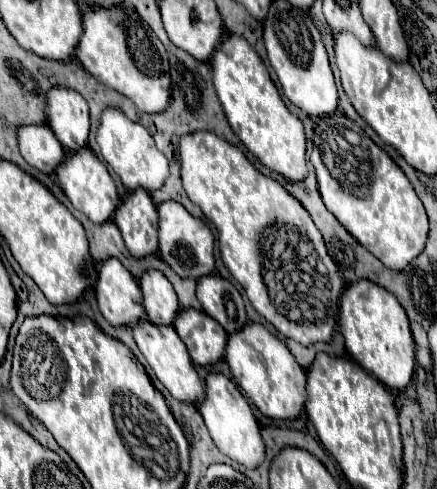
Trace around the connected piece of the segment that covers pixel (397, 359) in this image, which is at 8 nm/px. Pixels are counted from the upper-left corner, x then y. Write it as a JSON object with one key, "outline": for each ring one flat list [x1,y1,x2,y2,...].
{"outline":[[359,280,345,288,339,310,339,330,349,356,387,388,405,390,415,372,415,342,407,314,397,298,373,282]]}

